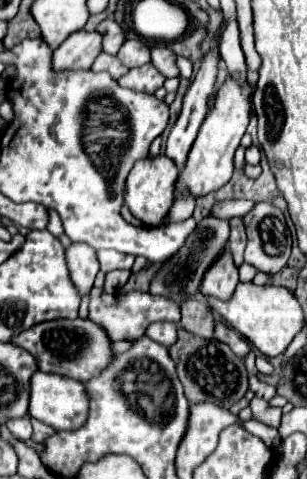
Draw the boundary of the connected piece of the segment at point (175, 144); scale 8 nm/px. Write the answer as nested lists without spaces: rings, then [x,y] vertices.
[[[216,51],[206,53],[202,67],[198,71],[198,75],[194,77],[184,101],[182,101],[182,109],[180,115],[176,119],[176,123],[172,125],[172,131],[168,135],[166,141],[166,155],[170,159],[176,161],[176,165],[184,167],[186,163],[186,155],[198,135],[198,129],[208,113],[208,105],[206,99],[210,93],[214,93],[214,81],[216,81]]]

